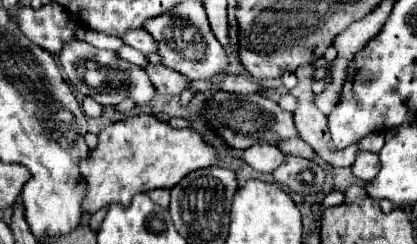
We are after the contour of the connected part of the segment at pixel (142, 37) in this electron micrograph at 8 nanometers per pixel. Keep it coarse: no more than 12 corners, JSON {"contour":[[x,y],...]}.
{"contour":[[142,28],[122,38],[142,54],[158,54],[158,42]]}

